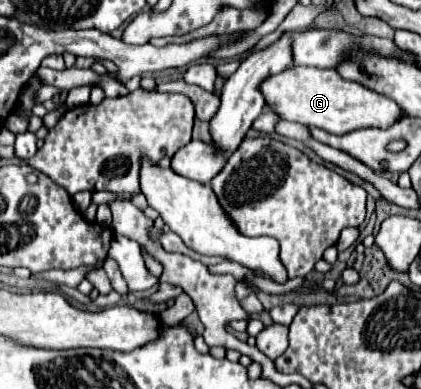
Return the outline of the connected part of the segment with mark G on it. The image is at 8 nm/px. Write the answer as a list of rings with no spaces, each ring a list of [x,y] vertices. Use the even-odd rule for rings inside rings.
[[[289,67],[283,73],[267,77],[261,85],[261,93],[271,111],[279,113],[287,121],[305,123],[311,127],[325,129],[333,135],[345,135],[357,129],[387,129],[399,117],[405,117],[399,105],[355,81],[337,77],[335,69],[315,67]]]

